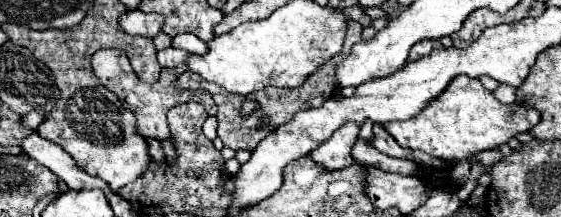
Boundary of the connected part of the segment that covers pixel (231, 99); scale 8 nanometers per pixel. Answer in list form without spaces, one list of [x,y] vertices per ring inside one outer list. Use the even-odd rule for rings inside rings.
[[[347,20],[345,42],[343,42],[343,48],[341,48],[341,52],[337,54],[337,58],[331,58],[329,62],[325,62],[323,66],[319,66],[319,70],[313,72],[313,74],[311,74],[301,86],[297,86],[297,88],[267,86],[267,88],[257,90],[257,92],[253,92],[253,94],[249,94],[249,96],[239,96],[239,94],[227,92],[225,88],[217,86],[215,82],[205,80],[203,76],[199,76],[199,74],[195,74],[195,72],[183,72],[181,76],[177,76],[177,80],[173,82],[173,86],[179,88],[179,90],[185,90],[185,88],[187,88],[187,90],[195,90],[195,88],[209,90],[209,92],[213,94],[217,106],[219,106],[219,112],[217,112],[217,122],[219,122],[217,134],[219,134],[219,138],[223,140],[223,144],[229,146],[229,148],[233,148],[233,150],[255,150],[257,144],[259,144],[267,134],[271,134],[271,132],[273,132],[275,128],[279,128],[281,124],[289,122],[299,110],[317,108],[317,106],[321,106],[325,100],[329,100],[329,98],[333,96],[333,92],[337,90],[337,86],[333,86],[333,66],[335,66],[337,62],[341,62],[341,58],[345,58],[345,54],[349,54],[351,46],[353,46],[355,42],[361,40],[361,30],[363,30],[363,26],[361,26],[359,22]],[[247,100],[259,102],[259,108],[253,110],[247,118],[243,118],[243,116],[241,116],[241,106],[243,106],[243,102],[247,102]]]

